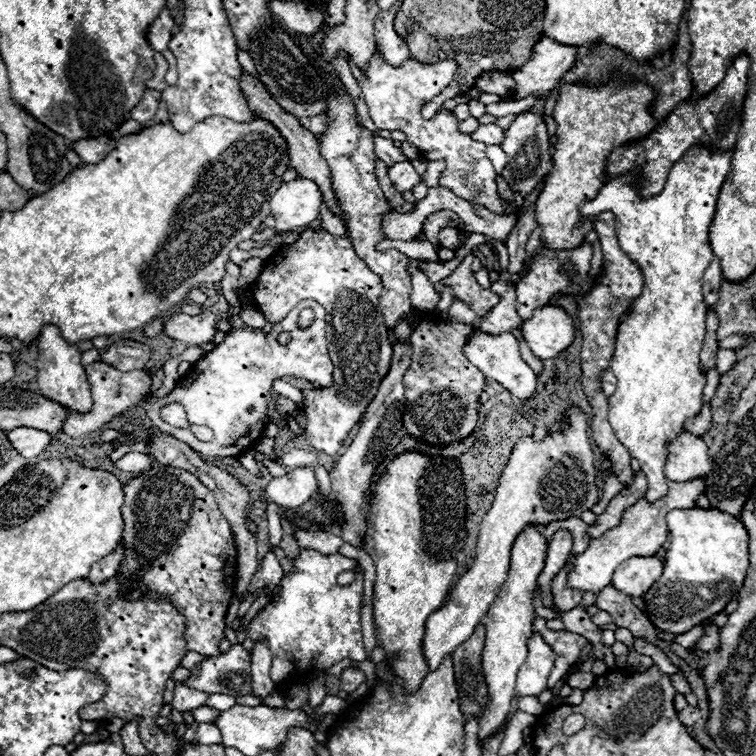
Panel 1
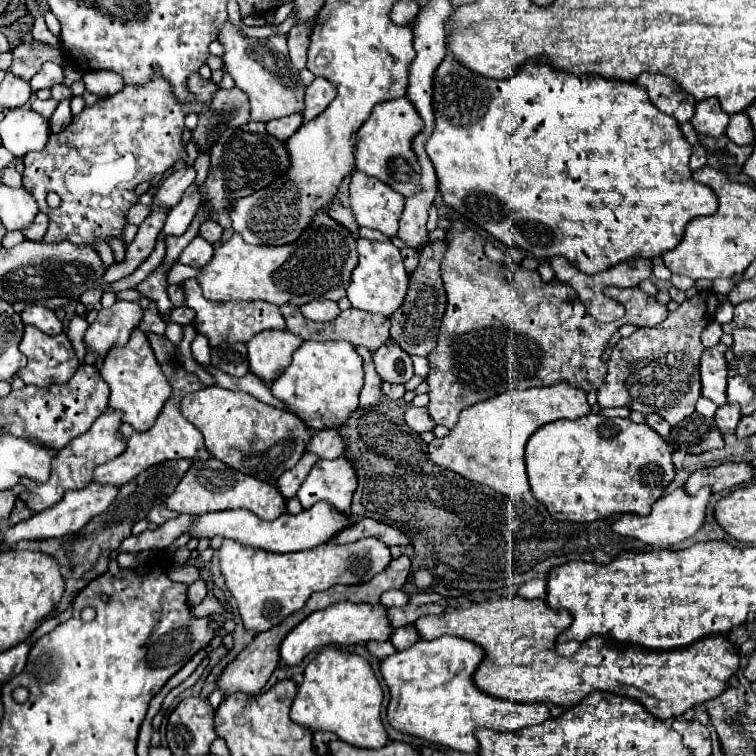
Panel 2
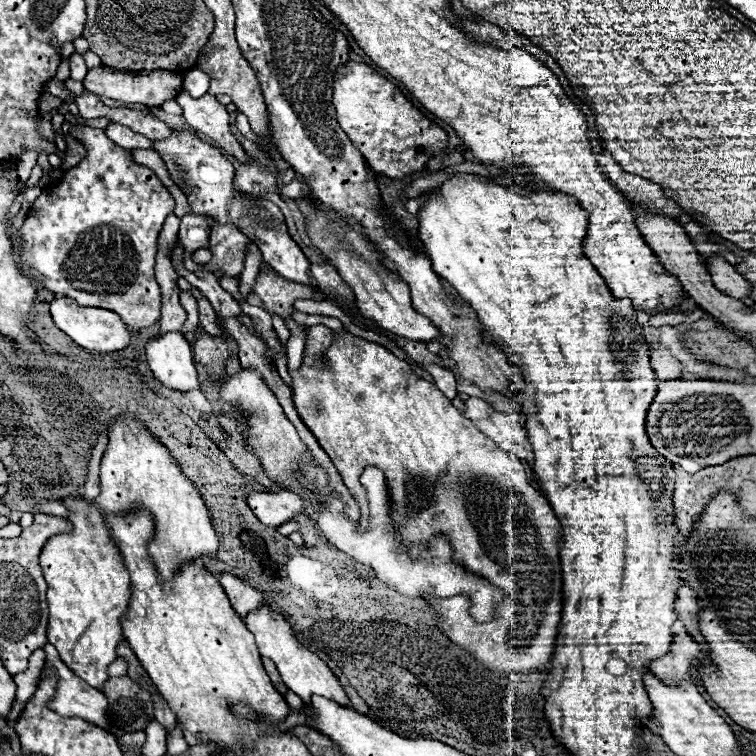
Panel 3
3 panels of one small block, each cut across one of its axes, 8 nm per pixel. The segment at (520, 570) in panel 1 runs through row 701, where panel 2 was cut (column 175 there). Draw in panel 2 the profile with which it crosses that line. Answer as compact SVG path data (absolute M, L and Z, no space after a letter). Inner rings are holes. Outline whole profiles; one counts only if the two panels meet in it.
M216 458L194 460L186 476L180 480L176 490L166 498L166 508L178 514L204 514L218 510L250 510L262 520L276 520L286 512L286 502L276 486L266 484L258 478L246 476Z

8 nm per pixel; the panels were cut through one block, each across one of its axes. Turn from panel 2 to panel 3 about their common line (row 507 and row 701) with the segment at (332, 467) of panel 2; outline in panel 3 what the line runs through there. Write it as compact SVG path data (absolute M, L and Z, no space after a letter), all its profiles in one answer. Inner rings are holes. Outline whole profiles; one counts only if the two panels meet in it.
M262 606L262 608L258 608L258 610L254 610L246 616L246 626L256 636L256 644L258 644L260 654L264 658L274 660L284 684L294 694L298 694L306 706L310 706L312 696L322 696L322 698L338 702L344 708L350 708L350 700L348 700L340 680L334 676L334 672L328 668L328 664L324 660L316 658L316 654L312 654L308 648L304 648L296 640L296 636L292 634L288 622L282 618L282 614L274 612L270 606Z

